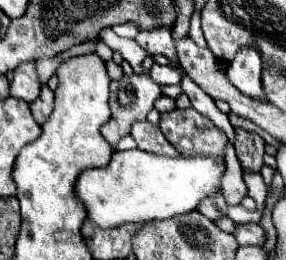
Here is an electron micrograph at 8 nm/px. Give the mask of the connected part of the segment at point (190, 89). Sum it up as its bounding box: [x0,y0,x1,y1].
[182,72,236,144]

